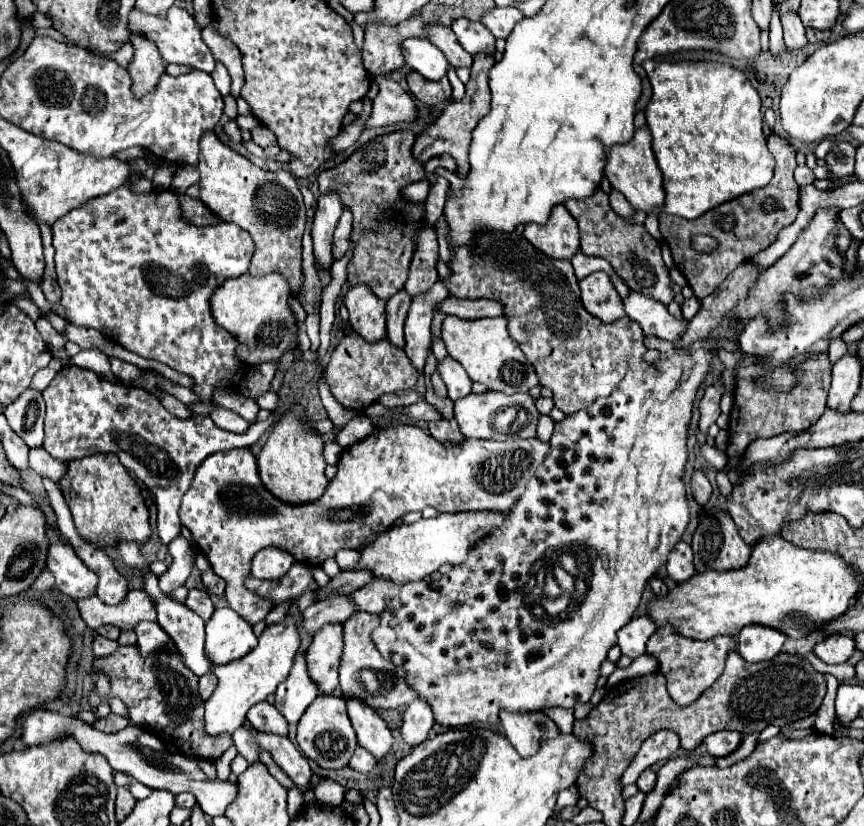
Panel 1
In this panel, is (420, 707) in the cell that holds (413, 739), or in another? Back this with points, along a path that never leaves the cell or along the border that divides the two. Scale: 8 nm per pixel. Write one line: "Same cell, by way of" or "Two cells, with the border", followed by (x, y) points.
Same cell, by way of (416, 723)

